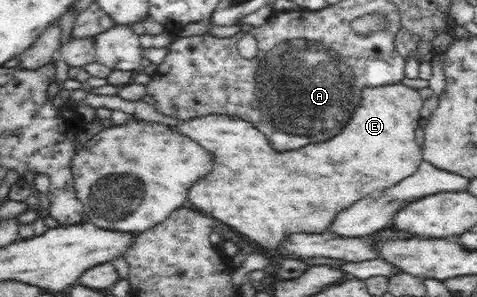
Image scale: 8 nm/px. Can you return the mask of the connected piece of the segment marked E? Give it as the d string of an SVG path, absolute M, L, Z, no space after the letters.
M393 84L364 87L360 104L352 111L348 123L324 143L305 145L300 151L276 153L268 144L268 138L251 123L220 114L192 117L180 125L166 125L172 130L196 141L201 148L210 151L214 169L198 179L194 187L188 187L186 200L201 213L234 227L242 235L268 249L275 249L290 233L322 233L334 221L336 213L350 207L354 201L378 194L416 173L423 163L421 145L416 142L416 129L420 123L420 110L424 100L420 93L406 85Z

